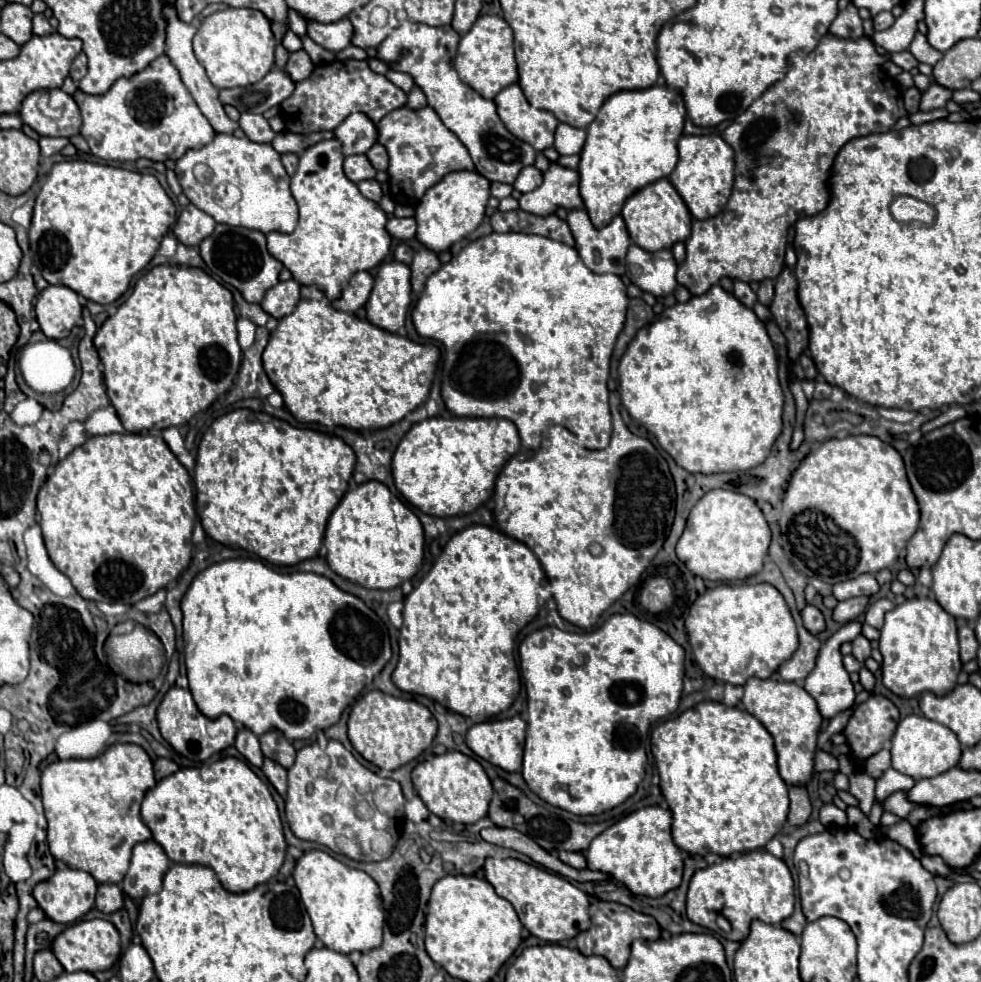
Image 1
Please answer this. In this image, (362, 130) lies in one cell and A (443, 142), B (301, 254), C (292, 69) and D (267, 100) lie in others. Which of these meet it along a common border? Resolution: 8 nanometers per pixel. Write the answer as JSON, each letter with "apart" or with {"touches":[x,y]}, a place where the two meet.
{"A":{"touches":[377,133]},"B":{"touches":[340,146]},"C":"apart","D":"apart"}

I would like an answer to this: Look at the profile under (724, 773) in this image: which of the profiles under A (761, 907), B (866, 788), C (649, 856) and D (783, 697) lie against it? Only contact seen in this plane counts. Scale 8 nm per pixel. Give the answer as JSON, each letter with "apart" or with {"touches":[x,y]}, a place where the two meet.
{"A":{"touches":[741,852]},"B":"apart","C":{"touches":[671,831]},"D":{"touches":[772,739]}}

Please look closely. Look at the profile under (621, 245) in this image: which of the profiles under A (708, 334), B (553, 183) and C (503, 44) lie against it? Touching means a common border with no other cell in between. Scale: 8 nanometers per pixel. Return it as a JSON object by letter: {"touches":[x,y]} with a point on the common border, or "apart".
{"A":"apart","B":{"touches":[575,209]},"C":"apart"}

